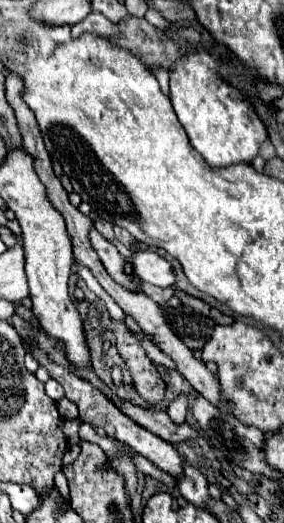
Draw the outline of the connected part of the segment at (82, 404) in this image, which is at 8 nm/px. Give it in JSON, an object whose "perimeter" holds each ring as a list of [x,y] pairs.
{"perimeter":[[[39,349],[33,353],[33,357],[39,361],[39,365],[43,365],[43,367],[49,371],[49,375],[51,375],[55,381],[59,381],[59,383],[65,387],[65,397],[71,399],[71,401],[79,407],[79,419],[81,419],[81,421],[89,423],[89,425],[95,427],[95,429],[99,429],[99,427],[105,429],[105,433],[107,433],[109,437],[115,437],[115,439],[127,443],[135,453],[139,453],[139,455],[143,455],[145,459],[149,459],[155,467],[163,469],[165,473],[169,473],[169,475],[175,477],[175,479],[183,479],[183,459],[179,457],[179,453],[173,449],[171,443],[167,443],[167,441],[163,441],[161,437],[153,435],[151,431],[143,429],[143,427],[137,425],[133,419],[129,419],[125,413],[121,413],[119,409],[115,409],[115,405],[113,405],[101,391],[97,391],[95,387],[91,387],[91,383],[79,379],[77,375],[69,373],[67,369],[59,367],[59,365],[55,365],[55,363],[49,363],[47,355],[41,353]]]}

